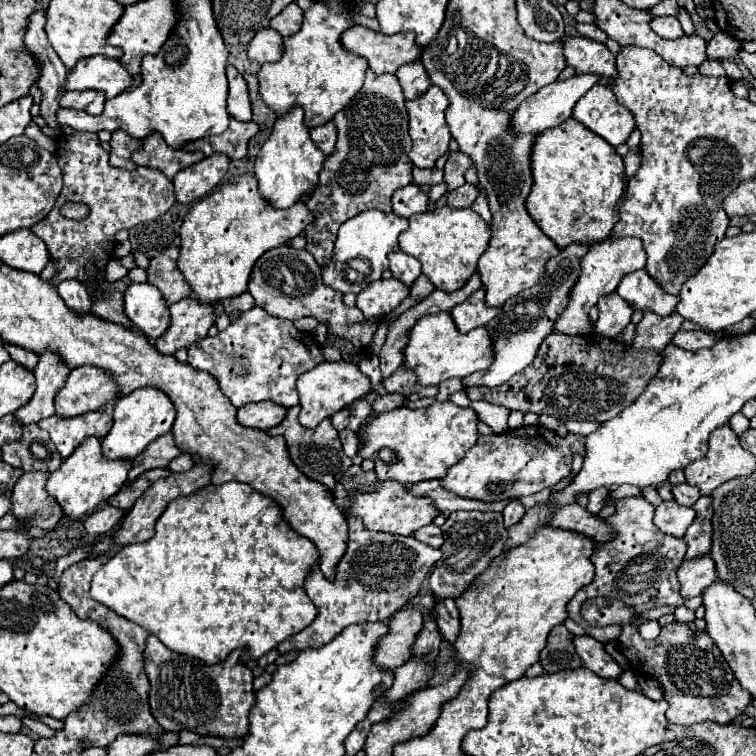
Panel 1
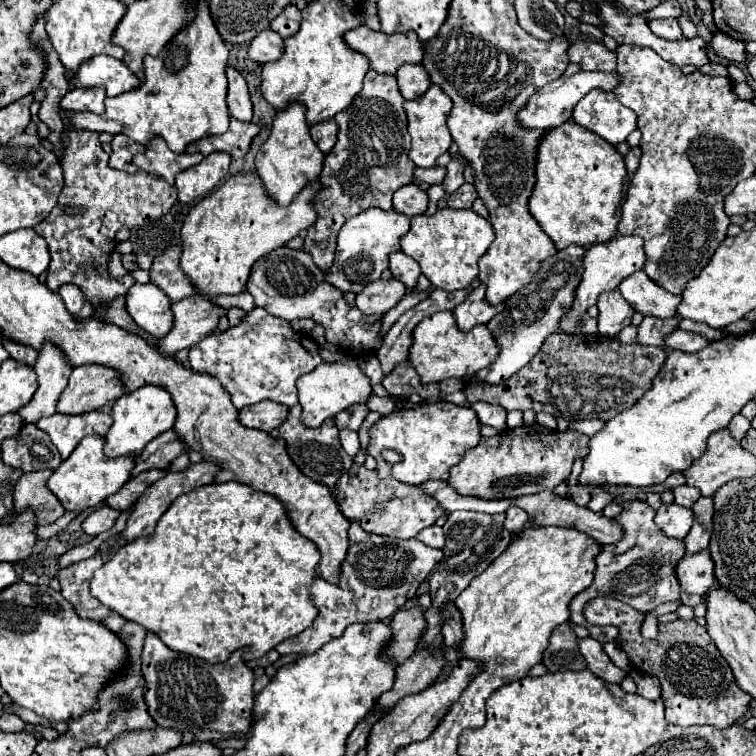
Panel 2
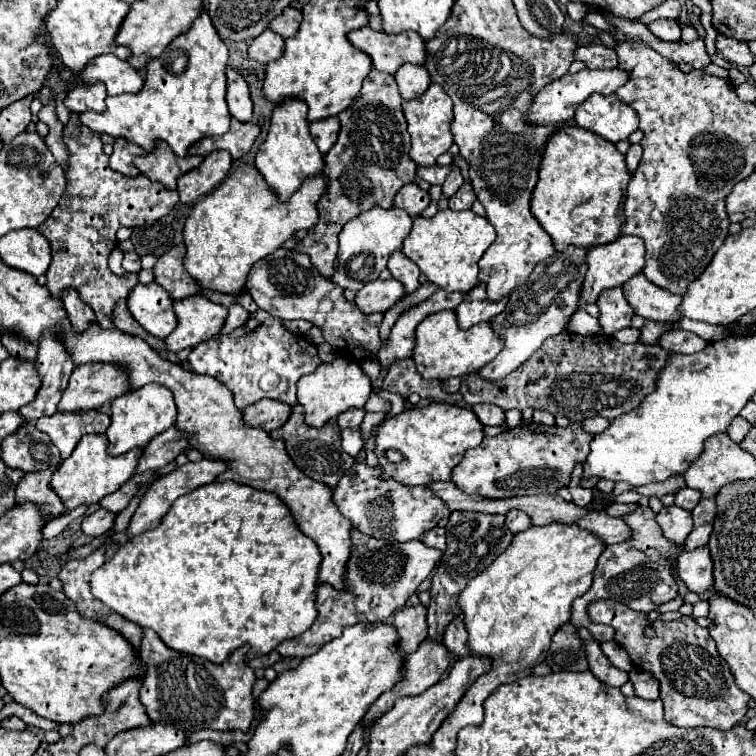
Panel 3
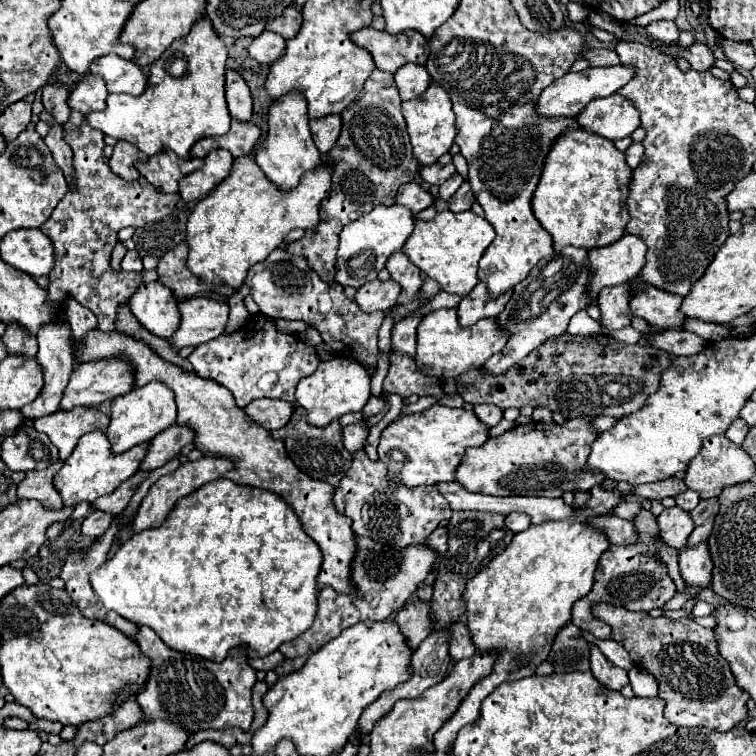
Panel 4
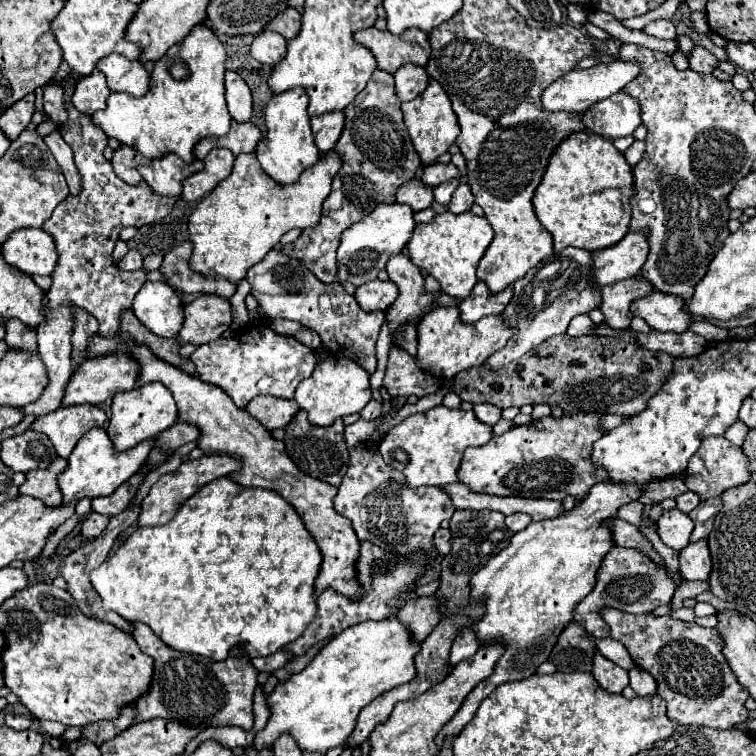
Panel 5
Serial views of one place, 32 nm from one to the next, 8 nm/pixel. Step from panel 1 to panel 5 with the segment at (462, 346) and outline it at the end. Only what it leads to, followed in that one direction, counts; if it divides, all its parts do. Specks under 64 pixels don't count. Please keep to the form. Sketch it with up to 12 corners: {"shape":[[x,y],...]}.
{"shape":[[458,306],[418,322],[416,364],[438,378],[484,364],[512,328],[500,314],[476,324]]}

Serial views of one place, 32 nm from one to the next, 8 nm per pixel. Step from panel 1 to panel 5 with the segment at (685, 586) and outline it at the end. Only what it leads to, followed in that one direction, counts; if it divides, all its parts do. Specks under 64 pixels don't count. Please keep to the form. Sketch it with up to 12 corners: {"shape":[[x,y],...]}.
{"shape":[[706,540],[680,552],[686,580],[708,580],[712,560]]}

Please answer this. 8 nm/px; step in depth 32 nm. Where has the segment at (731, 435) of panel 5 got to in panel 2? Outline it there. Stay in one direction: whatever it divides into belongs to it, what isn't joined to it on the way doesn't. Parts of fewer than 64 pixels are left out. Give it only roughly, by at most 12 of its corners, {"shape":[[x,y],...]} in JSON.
{"shape":[[736,414],[730,422],[730,434],[740,442],[750,430],[750,422]]}

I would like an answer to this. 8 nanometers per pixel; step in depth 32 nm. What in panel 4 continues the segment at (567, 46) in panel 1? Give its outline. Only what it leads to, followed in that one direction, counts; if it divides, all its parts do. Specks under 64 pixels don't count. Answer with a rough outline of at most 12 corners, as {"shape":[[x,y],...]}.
{"shape":[[586,48],[584,58],[592,66],[620,62],[608,48]]}

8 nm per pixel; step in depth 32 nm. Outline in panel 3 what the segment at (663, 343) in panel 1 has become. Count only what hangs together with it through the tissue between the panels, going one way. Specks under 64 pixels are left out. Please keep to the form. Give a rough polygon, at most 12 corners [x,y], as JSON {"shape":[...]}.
{"shape":[[646,320],[640,338],[644,344],[656,344],[668,324]]}

